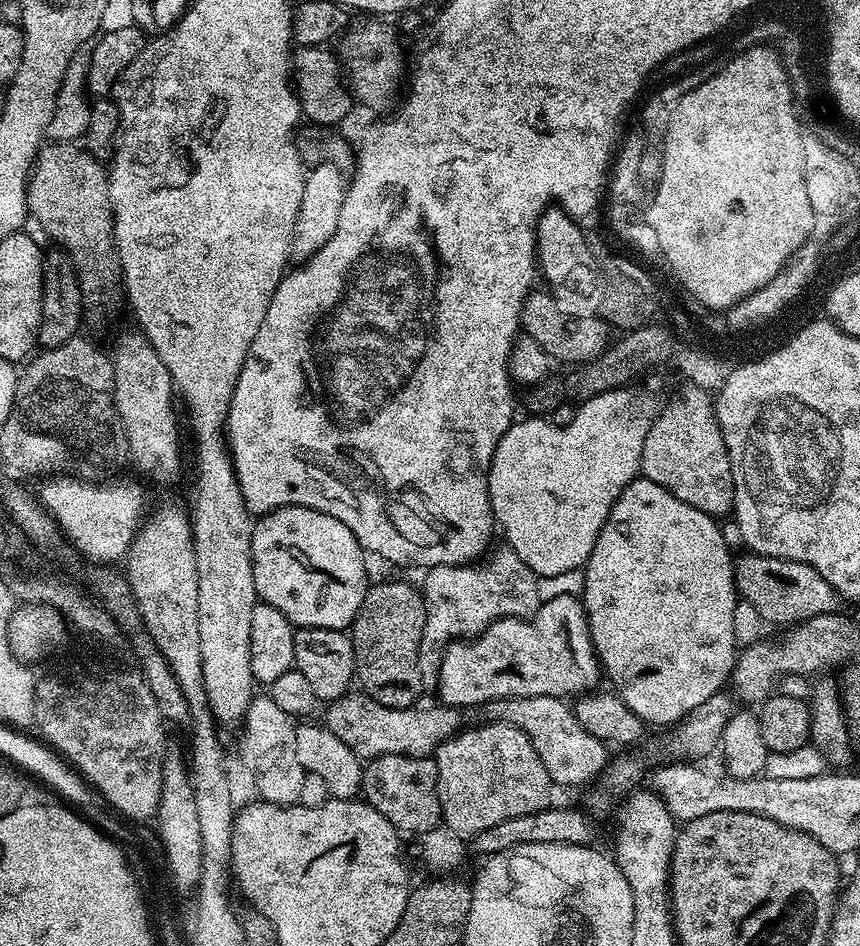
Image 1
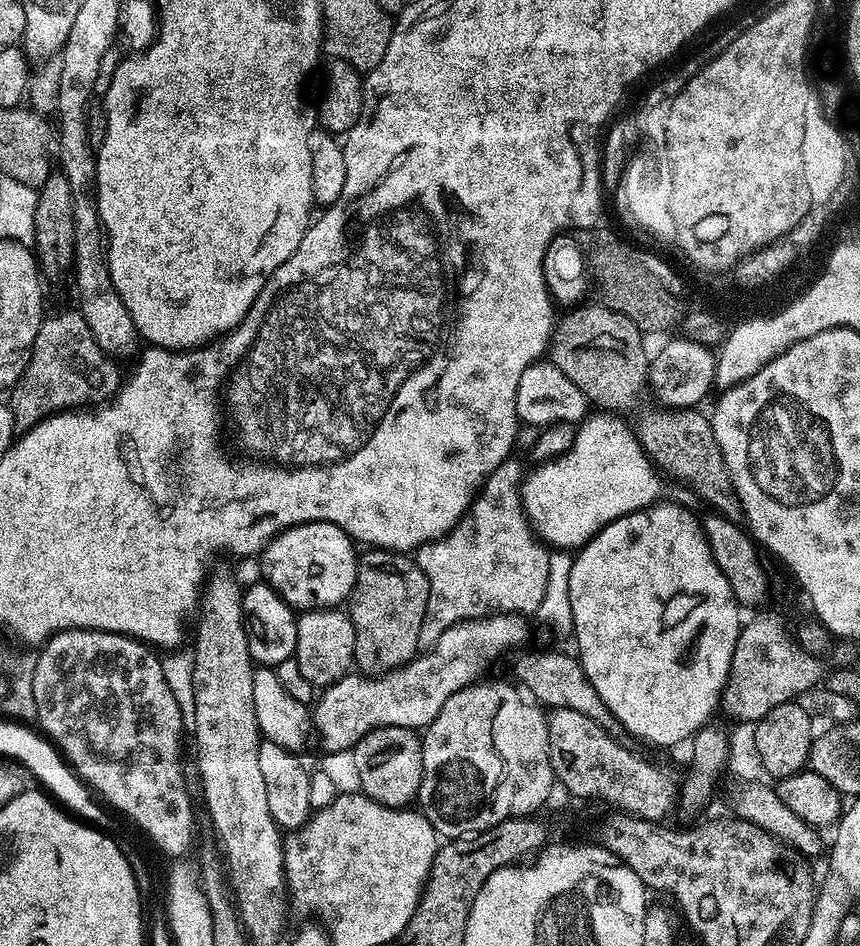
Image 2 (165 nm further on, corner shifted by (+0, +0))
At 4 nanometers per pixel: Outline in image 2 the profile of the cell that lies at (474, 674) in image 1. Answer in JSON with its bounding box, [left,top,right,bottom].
[310,612,528,753]

